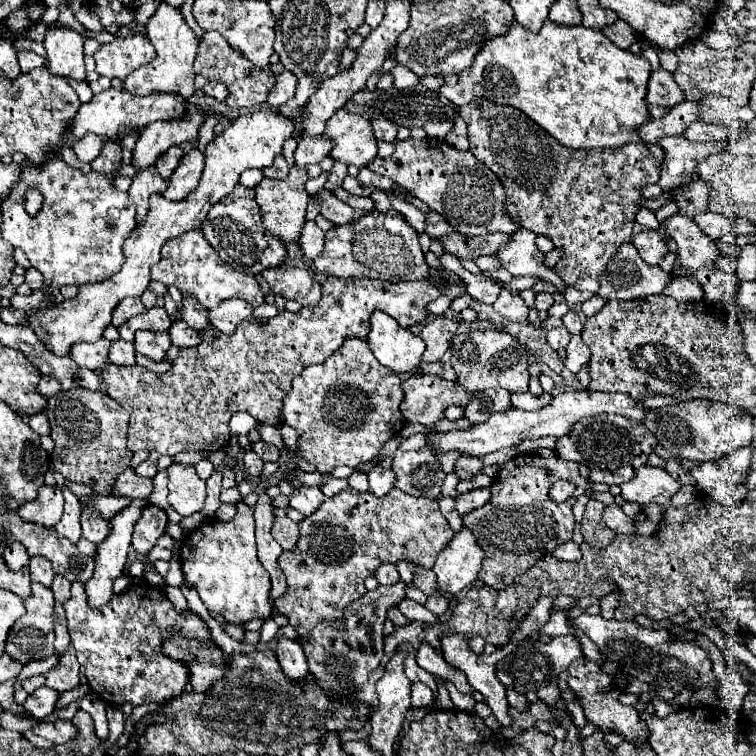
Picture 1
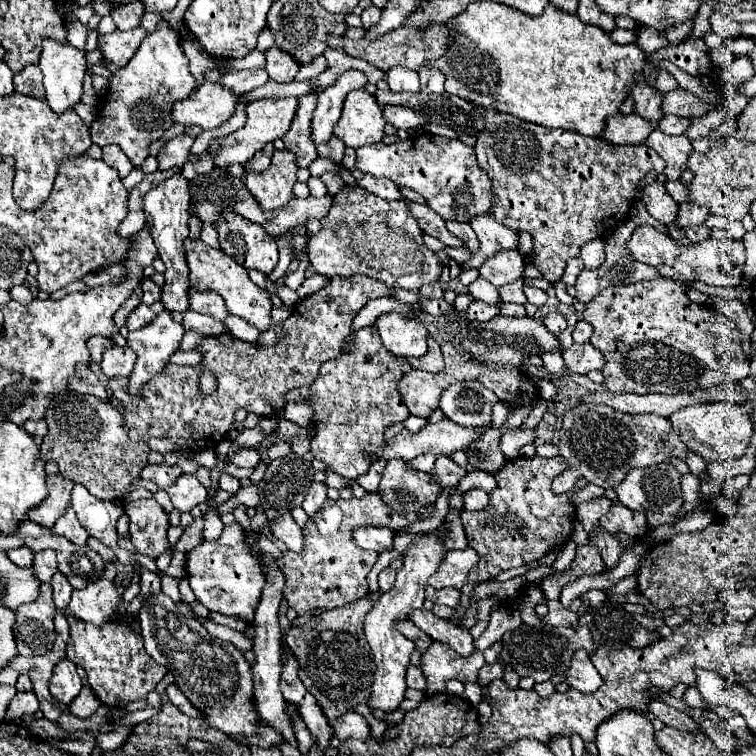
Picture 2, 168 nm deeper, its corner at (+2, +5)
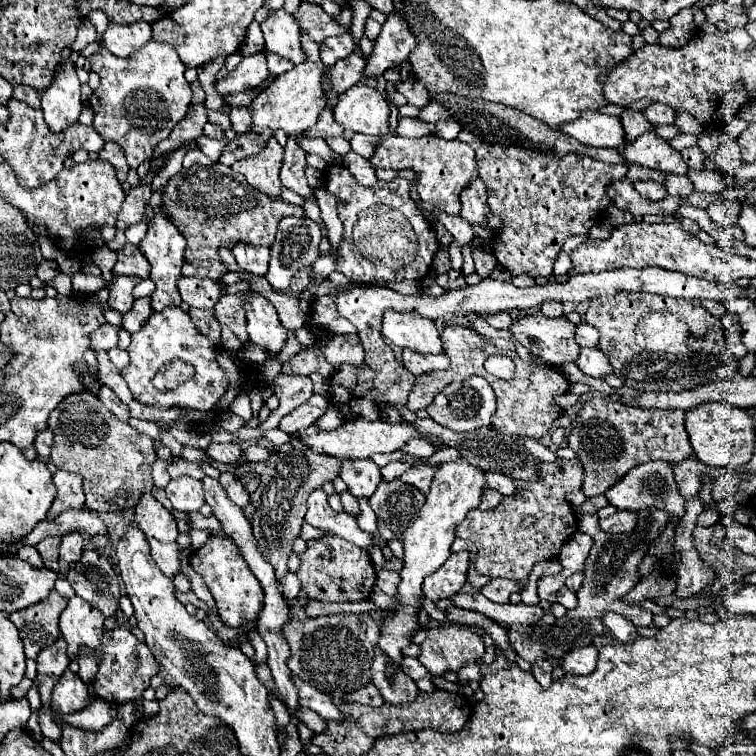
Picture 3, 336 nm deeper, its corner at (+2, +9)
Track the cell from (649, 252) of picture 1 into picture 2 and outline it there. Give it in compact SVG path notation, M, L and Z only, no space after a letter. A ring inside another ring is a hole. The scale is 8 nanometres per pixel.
M641 225L629 237L627 251L639 263L647 263L651 267L669 265L669 267L677 269L677 273L689 277L691 281L701 281L707 285L717 285L717 287L751 288L751 283L743 278L745 249L743 249L741 241L705 239L705 241L693 243L693 245L677 245L675 239L671 239L667 233L661 233L659 229L651 227L651 225Z

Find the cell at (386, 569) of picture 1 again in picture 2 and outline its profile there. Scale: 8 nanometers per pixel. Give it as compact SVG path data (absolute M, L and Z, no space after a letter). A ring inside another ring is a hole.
M383 569L381 573L379 573L379 591L389 591L391 587L393 587L393 583L395 583L395 571L393 569Z

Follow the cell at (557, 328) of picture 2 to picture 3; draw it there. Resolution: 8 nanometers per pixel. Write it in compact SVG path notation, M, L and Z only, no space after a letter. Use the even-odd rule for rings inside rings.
M545 301L541 305L541 313L545 317L563 317L563 305L559 301Z

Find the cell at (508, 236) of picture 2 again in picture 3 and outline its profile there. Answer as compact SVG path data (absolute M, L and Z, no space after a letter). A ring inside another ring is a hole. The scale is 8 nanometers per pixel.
M477 177L463 193L461 193L461 217L471 225L487 225L487 217L491 215L487 203L487 187Z

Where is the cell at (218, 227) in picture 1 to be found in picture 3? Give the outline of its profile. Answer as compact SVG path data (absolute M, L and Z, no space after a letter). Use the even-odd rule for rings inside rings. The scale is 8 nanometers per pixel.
M235 245L231 251L237 265L251 275L265 275L265 269L269 269L269 247Z

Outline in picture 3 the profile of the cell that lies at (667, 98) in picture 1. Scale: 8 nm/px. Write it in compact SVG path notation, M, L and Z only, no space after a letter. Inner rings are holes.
M629 107L623 109L621 121L623 121L623 127L625 127L627 141L635 141L639 135L643 135L645 131L649 131L653 127L643 111L635 111L635 109L629 109Z

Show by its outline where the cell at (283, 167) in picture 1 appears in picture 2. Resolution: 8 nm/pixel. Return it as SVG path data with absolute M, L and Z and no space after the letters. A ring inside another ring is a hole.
M269 143L269 145L265 145L265 149L263 151L259 151L257 155L253 155L255 159L251 161L249 159L249 163L245 165L245 169L251 169L251 171L265 171L269 165L271 165L271 155L273 155L273 143Z

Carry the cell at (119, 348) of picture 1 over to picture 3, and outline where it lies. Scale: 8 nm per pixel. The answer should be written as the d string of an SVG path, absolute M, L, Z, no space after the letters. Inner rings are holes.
M113 347L113 349L109 349L107 353L109 353L111 363L113 363L119 371L121 371L125 365L129 365L129 355L127 355L127 351L123 351L123 349L119 349L119 347Z

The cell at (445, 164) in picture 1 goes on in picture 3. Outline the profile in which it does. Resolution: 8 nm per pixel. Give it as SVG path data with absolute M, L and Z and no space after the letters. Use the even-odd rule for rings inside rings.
M439 135L419 137L419 139L405 139L405 137L385 137L381 145L375 147L375 153L369 157L369 163L373 169L413 169L417 177L417 189L419 197L431 205L435 205L439 211L445 211L447 215L459 215L461 209L461 189L477 177L477 163L475 163L475 151L465 145L459 139L447 141Z

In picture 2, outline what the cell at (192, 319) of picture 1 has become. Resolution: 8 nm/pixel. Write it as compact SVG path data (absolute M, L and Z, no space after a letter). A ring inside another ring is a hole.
M181 173L173 175L171 179L163 181L155 189L151 189L145 199L143 199L143 213L145 221L151 225L149 233L151 239L155 241L159 249L159 257L165 263L165 285L161 289L161 303L167 311L181 311L185 313L189 309L189 299L187 299L187 289L189 289L189 269L187 269L187 259L185 259L185 247L183 241L189 235L187 221L189 221L189 189L187 181L181 177Z

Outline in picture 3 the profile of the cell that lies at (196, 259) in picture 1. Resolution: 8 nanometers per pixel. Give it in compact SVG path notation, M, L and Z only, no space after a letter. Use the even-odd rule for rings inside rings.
M251 291L249 301L245 301L245 315L249 339L267 347L271 355L279 353L287 341L287 329L281 325L275 307L265 297Z

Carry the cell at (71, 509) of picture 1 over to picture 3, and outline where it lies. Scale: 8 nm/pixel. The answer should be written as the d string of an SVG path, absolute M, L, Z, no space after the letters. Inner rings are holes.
M65 533L61 537L61 545L59 545L59 565L61 565L61 577L65 577L67 567L75 561L79 561L83 553L83 537L81 533Z

